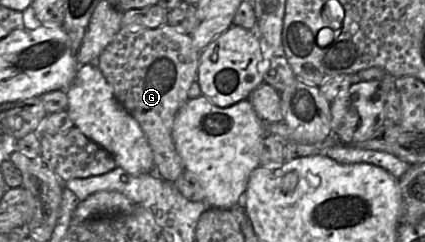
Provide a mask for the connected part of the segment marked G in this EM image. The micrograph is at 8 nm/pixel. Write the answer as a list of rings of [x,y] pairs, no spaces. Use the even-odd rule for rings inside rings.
[[[165,23],[154,29],[139,25],[122,26],[98,57],[98,67],[112,87],[116,100],[140,125],[153,152],[154,167],[159,176],[168,182],[174,182],[185,171],[175,148],[173,124],[178,111],[188,100],[191,84],[196,81],[200,52],[189,34]]]

